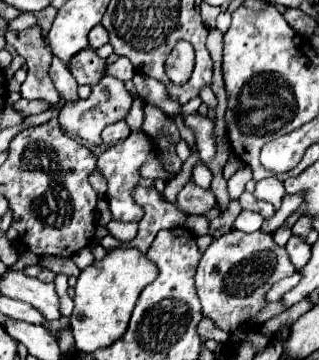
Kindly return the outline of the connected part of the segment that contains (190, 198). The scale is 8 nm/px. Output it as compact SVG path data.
M190 180L180 190L176 204L184 214L206 214L216 206L216 198L212 190L202 190L200 186L194 184L194 180Z

